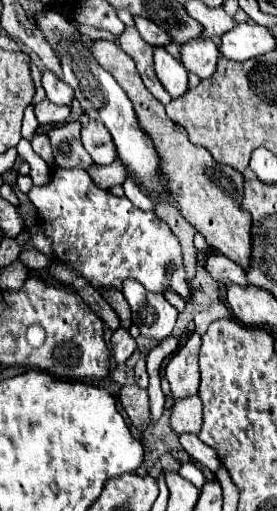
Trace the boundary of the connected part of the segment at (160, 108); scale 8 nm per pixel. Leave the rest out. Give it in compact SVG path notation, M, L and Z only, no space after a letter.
M96 41L96 45L90 51L96 57L96 61L114 75L114 79L122 85L122 89L132 99L138 121L140 121L142 129L152 137L154 147L162 159L162 171L168 177L172 199L178 203L180 213L206 237L208 245L212 245L222 255L236 261L240 267L250 269L250 265L252 265L252 233L250 233L252 223L250 223L250 213L240 209L242 189L244 189L242 173L238 173L236 169L230 169L228 165L218 165L204 147L192 145L192 141L188 139L188 133L166 117L164 105L158 99L154 99L152 93L144 87L142 77L136 71L132 57L126 55L116 43Z

